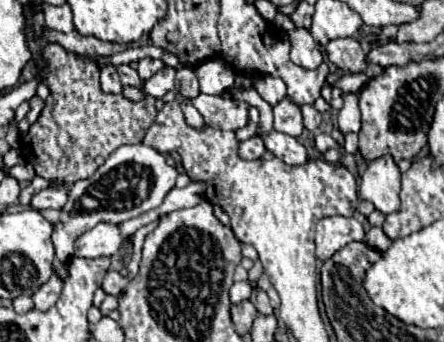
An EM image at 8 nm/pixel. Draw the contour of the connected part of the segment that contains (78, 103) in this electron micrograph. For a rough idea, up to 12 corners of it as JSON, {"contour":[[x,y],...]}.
{"contour":[[46,42],[50,96],[20,138],[66,186],[142,142],[154,98],[102,92],[96,58]]}

